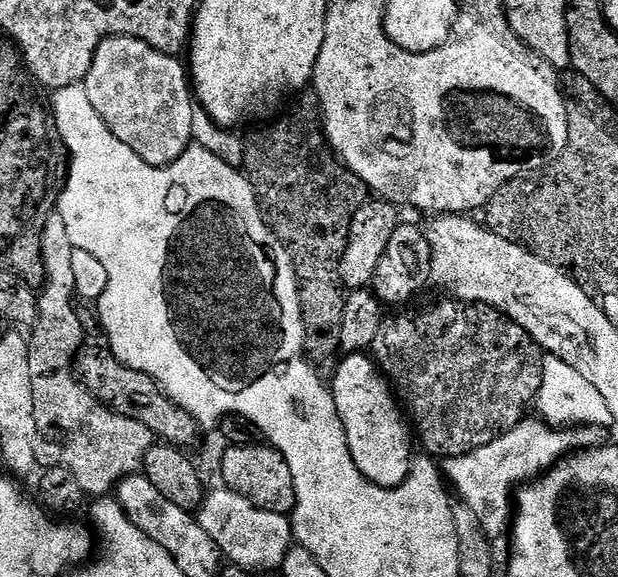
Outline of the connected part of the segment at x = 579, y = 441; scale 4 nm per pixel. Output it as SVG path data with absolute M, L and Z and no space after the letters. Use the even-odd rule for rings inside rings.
M534 417L523 418L520 424L516 424L516 428L501 434L484 448L474 450L471 454L459 454L445 459L447 476L454 481L463 500L478 513L483 526L481 529L490 538L505 534L511 529L512 495L519 487L541 478L563 458L591 445L590 438L586 435L589 433L585 429L555 428L549 421Z

